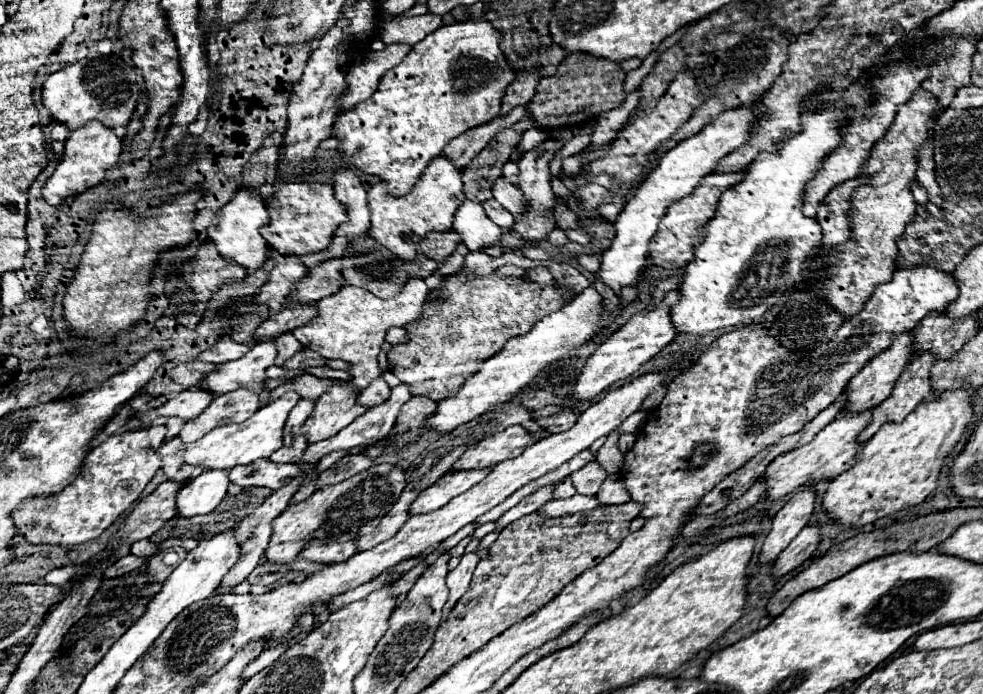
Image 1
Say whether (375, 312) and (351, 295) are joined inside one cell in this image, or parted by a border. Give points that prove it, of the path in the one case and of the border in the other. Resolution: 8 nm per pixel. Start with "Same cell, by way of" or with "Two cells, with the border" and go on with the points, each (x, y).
Same cell, by way of (363, 307)

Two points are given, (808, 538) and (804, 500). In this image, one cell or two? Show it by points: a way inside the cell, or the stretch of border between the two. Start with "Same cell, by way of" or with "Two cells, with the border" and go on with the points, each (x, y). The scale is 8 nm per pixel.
Two cells, with the border (773, 564), (776, 558), (788, 547), (788, 544), (809, 523)

